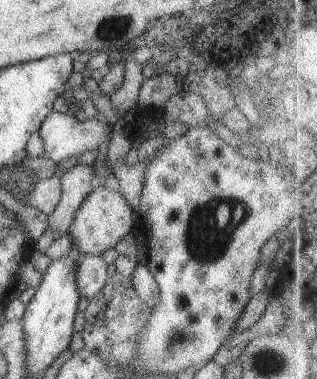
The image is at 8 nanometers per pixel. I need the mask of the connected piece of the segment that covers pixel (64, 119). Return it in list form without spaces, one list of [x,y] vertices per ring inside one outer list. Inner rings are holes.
[[[53,111],[45,117],[37,132],[43,141],[44,156],[55,164],[71,155],[78,157],[84,151],[90,151],[90,149],[96,150],[100,143],[104,143],[104,141],[110,139],[111,133],[104,118],[96,116],[92,119],[77,120],[69,112],[61,114]]]

